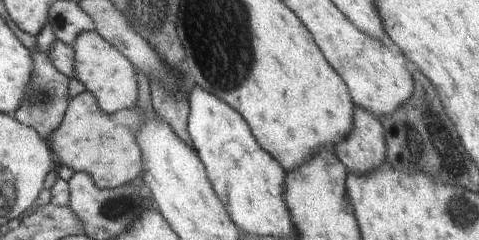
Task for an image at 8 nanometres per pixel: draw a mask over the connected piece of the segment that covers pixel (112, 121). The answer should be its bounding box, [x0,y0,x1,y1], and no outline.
[48,92,142,190]

